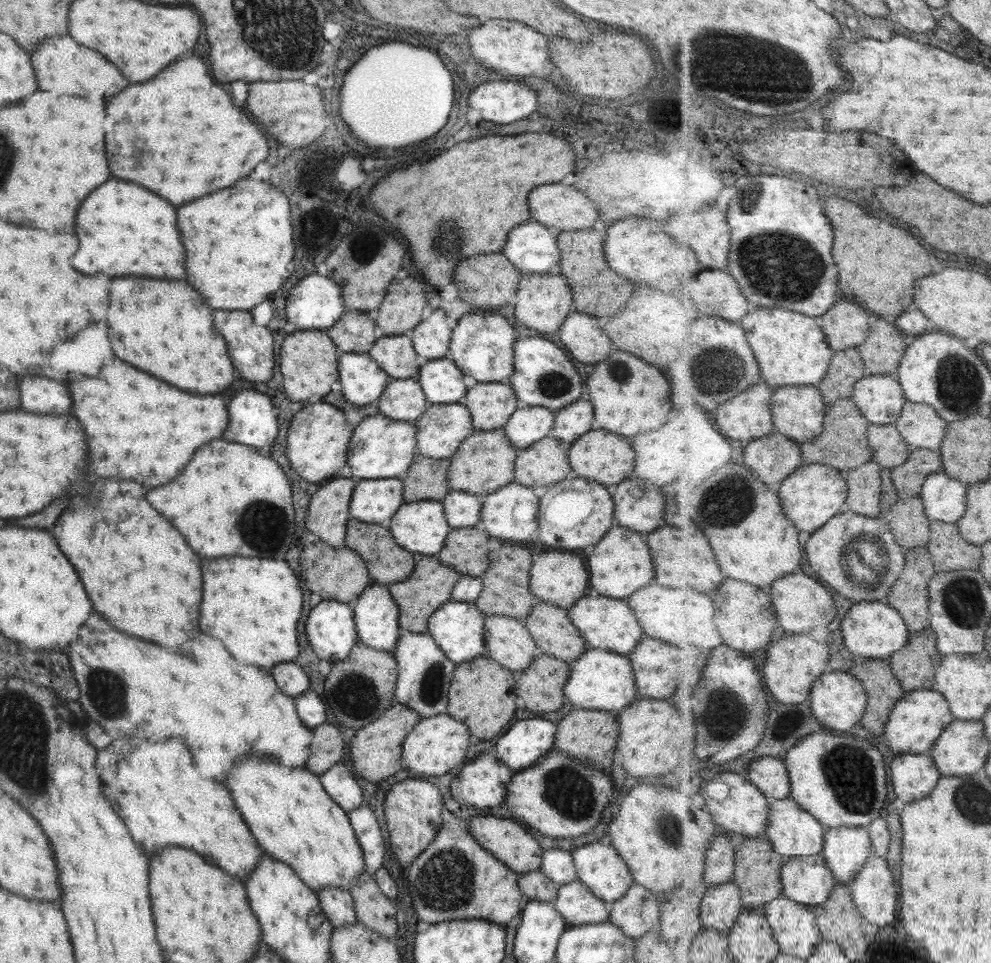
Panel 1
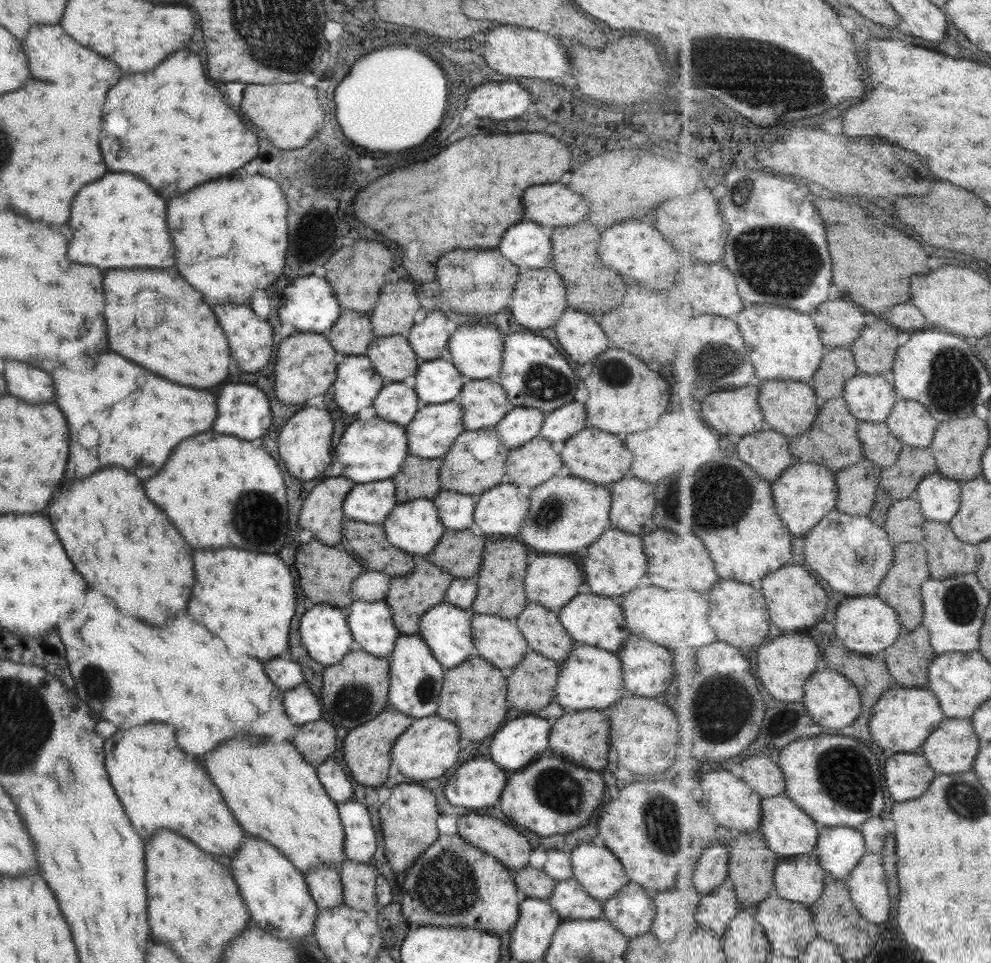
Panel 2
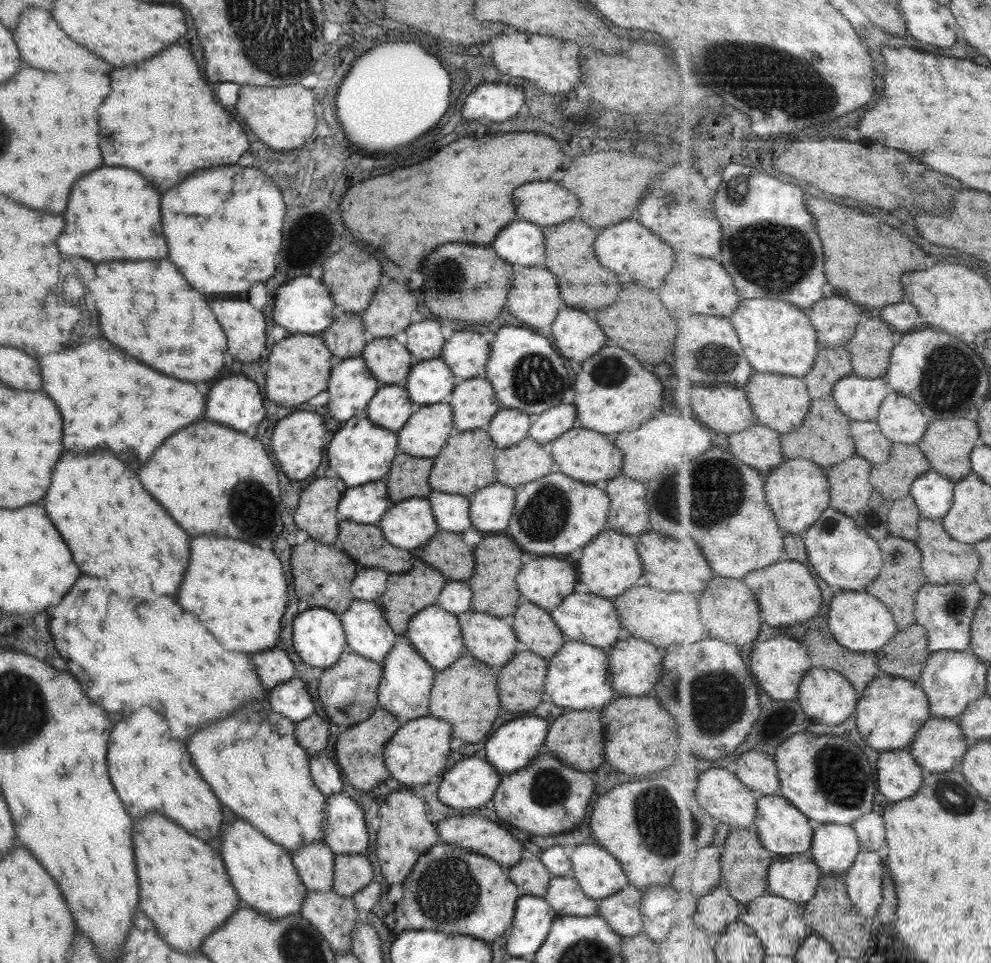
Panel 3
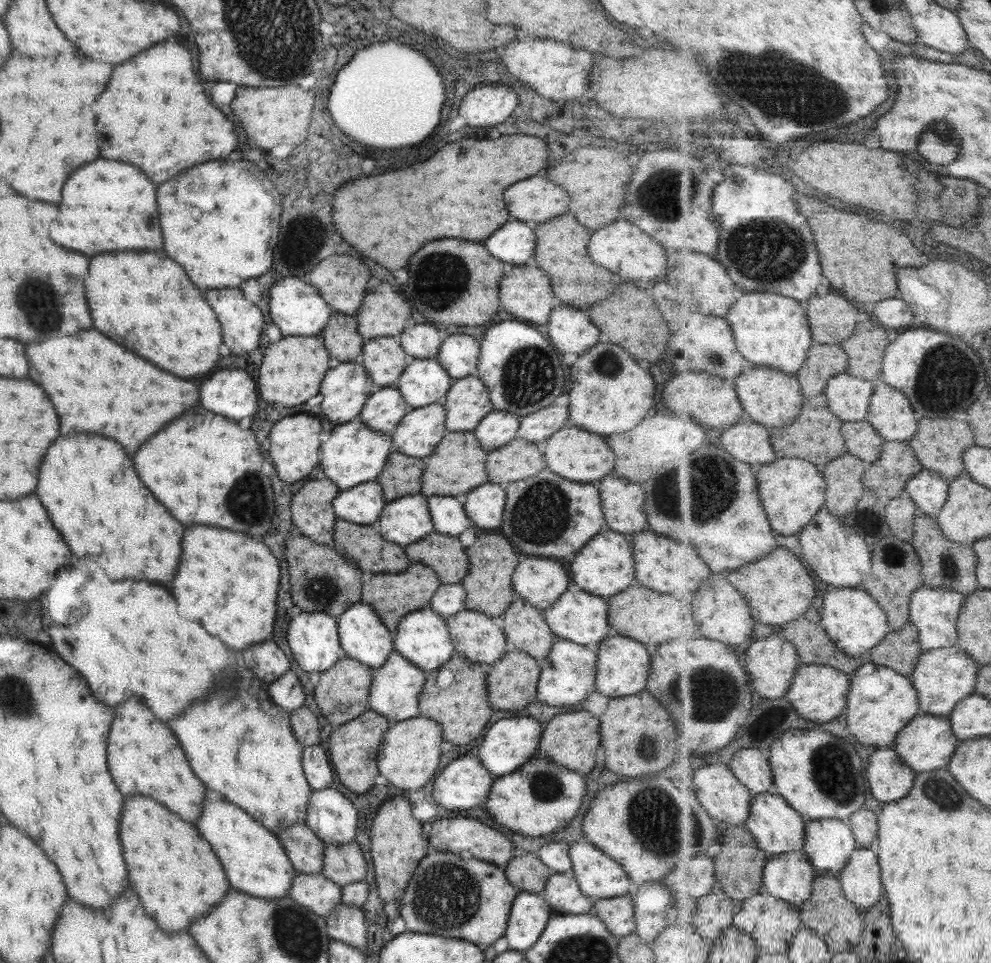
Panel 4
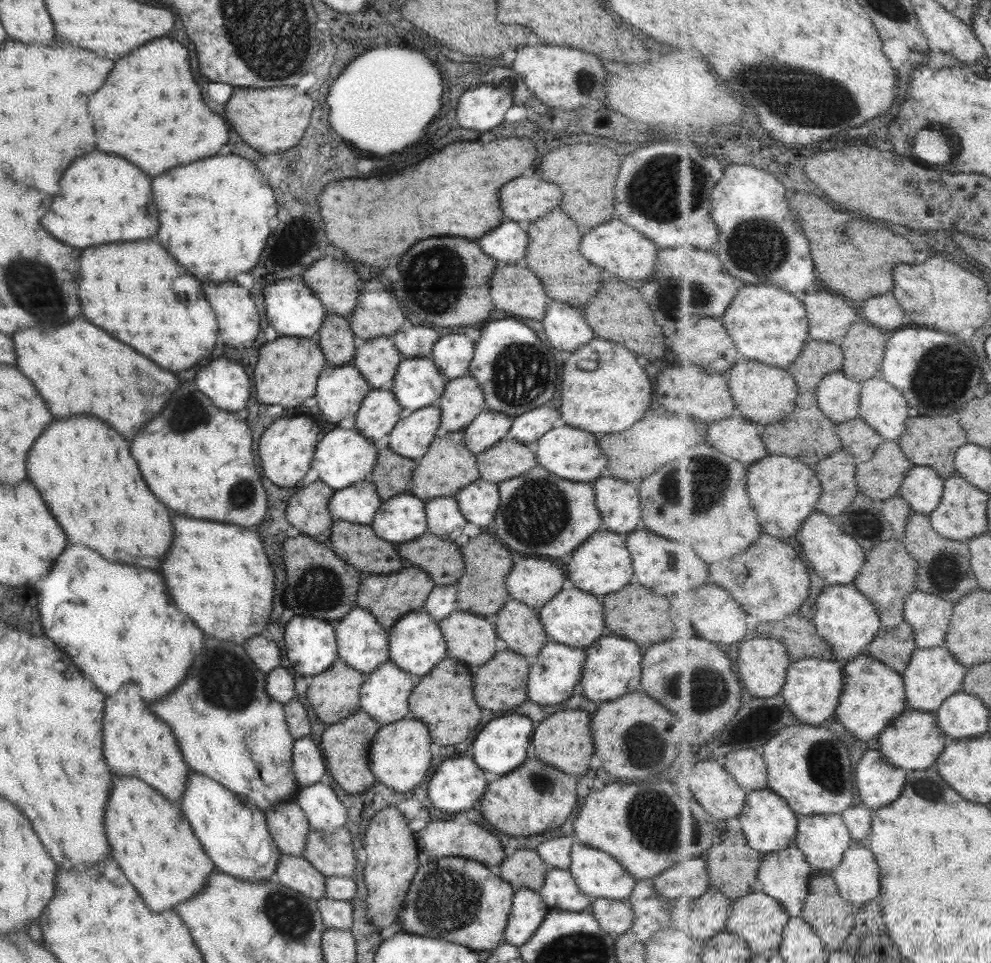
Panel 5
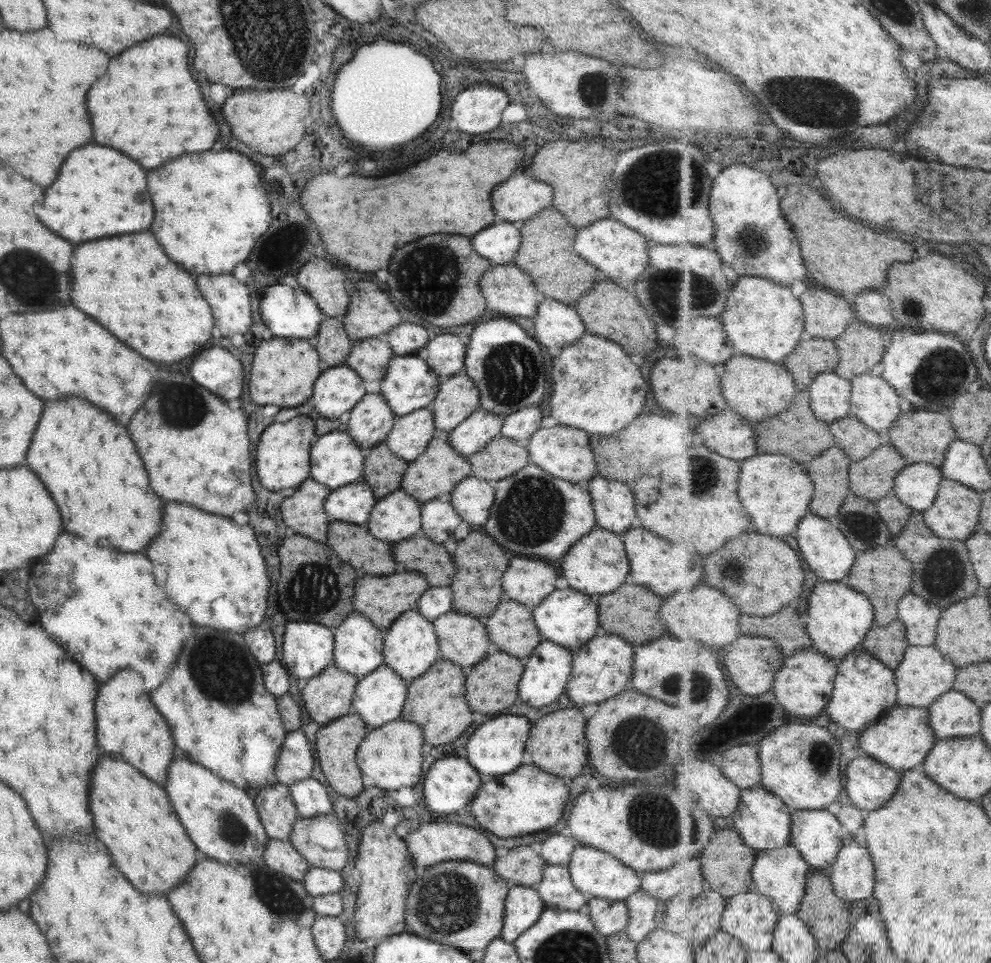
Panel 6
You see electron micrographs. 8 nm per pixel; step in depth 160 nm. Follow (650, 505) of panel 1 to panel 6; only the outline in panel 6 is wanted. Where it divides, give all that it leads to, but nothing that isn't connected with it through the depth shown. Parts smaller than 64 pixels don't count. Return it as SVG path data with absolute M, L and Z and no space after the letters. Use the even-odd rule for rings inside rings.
M591 478L587 486L593 502L595 522L601 529L621 534L635 520L633 494L619 482L607 482L603 478Z

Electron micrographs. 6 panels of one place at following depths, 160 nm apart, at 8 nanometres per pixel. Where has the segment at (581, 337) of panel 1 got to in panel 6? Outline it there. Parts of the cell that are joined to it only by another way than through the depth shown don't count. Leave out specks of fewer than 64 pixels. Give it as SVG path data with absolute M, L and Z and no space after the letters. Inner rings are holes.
M545 298L543 302L539 302L537 314L533 316L533 326L533 339L542 348L561 348L565 344L571 344L585 332L575 310L555 302L553 298Z

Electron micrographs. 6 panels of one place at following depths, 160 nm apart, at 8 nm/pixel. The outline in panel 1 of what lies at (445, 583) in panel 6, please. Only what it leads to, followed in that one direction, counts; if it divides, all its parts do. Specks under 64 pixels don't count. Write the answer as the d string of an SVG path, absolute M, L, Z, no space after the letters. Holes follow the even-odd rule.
M475 528L450 529L446 534L441 550L435 555L440 563L449 566L458 573L469 577L482 577L483 572L488 567L489 551L485 546L488 539L485 531L475 530Z

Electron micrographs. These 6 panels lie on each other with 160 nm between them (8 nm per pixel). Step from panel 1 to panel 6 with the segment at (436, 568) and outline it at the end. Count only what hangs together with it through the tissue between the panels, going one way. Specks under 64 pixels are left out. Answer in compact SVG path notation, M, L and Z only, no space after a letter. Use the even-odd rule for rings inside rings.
M414 571L394 573L385 577L363 576L355 580L352 607L367 617L375 628L384 632L401 613L416 608L416 602L427 586L424 577Z

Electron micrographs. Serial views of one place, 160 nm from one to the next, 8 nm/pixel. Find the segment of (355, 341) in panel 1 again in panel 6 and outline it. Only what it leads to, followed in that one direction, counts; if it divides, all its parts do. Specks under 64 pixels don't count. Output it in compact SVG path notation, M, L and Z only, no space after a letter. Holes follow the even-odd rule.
M324 316L316 336L314 349L322 367L343 365L353 342L344 331L342 318Z

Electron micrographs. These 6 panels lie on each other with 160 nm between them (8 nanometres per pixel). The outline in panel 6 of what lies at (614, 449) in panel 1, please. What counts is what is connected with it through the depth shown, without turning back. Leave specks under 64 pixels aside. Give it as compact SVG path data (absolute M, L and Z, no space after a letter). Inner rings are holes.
M551 426L551 428L539 427L535 434L528 440L526 451L529 452L531 464L537 468L545 470L547 474L555 478L563 478L569 482L579 482L579 480L589 480L597 476L595 462L593 462L593 452L587 444L587 434L581 430L573 430L567 426Z

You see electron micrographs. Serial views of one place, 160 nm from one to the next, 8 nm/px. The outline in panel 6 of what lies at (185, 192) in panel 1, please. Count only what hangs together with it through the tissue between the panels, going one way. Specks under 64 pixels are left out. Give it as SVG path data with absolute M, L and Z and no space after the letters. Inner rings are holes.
M153 36L109 60L103 76L87 90L87 112L91 118L93 140L127 154L145 170L155 168L181 152L203 152L217 138L199 86L187 68L187 44Z

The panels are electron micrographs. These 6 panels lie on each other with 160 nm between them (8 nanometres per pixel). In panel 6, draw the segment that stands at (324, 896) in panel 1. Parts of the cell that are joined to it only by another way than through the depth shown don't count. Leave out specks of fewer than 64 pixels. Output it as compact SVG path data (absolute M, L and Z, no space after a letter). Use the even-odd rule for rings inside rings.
M277 783L258 790L253 798L261 826L269 840L288 840L292 822L298 814L288 787Z

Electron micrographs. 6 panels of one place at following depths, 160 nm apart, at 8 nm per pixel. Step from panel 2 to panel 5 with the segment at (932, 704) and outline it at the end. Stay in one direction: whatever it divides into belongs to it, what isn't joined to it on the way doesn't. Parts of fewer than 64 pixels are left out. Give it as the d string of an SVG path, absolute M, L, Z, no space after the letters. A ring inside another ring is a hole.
M869 654L859 655L852 661L844 662L843 672L846 684L836 710L836 718L853 736L861 736L865 741L877 739L880 734L893 724L893 721L905 713L908 708L906 697L906 681L903 675L880 660L871 657L871 672Z

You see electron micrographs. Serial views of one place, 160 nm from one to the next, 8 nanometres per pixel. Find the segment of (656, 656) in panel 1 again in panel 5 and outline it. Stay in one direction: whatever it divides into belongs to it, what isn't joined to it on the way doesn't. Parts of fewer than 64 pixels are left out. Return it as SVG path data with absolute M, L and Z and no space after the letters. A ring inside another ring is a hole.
M601 635L584 649L585 658L578 683L581 689L580 694L585 700L599 704L599 702L613 700L639 689L641 652L633 642L617 638L615 635Z

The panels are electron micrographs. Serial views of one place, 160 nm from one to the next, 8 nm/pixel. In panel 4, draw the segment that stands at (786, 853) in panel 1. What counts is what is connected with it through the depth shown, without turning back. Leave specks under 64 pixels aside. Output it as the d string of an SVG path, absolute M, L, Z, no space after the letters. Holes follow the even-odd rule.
M763 793L754 797L751 816L746 820L745 827L753 835L759 847L776 856L804 849L807 838L806 823L807 820L787 803L783 795Z

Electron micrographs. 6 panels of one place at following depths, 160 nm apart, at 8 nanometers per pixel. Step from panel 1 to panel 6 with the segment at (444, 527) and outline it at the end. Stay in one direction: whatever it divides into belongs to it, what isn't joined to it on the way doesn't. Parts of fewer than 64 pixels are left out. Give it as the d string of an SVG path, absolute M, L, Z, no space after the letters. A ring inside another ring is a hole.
M401 488L376 499L366 525L373 538L396 543L420 531L420 505Z

